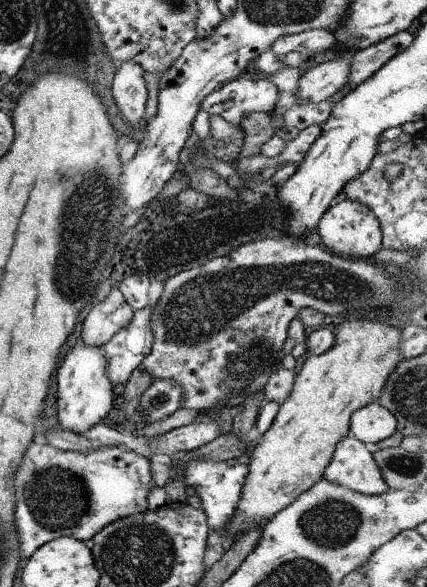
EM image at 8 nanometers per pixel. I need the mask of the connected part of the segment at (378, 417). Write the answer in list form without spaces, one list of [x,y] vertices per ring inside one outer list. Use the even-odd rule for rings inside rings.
[[[377,401],[353,412],[350,418],[350,434],[365,444],[377,444],[396,430],[397,419]]]

